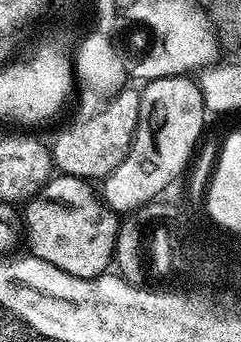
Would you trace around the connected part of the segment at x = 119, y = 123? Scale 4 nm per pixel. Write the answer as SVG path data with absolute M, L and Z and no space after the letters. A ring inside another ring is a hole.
M126 86L109 102L104 103L95 115L87 120L80 119L72 128L59 132L55 141L50 141L54 167L64 176L79 176L88 182L102 181L125 158L131 140L135 136L135 117L139 107L140 89Z

